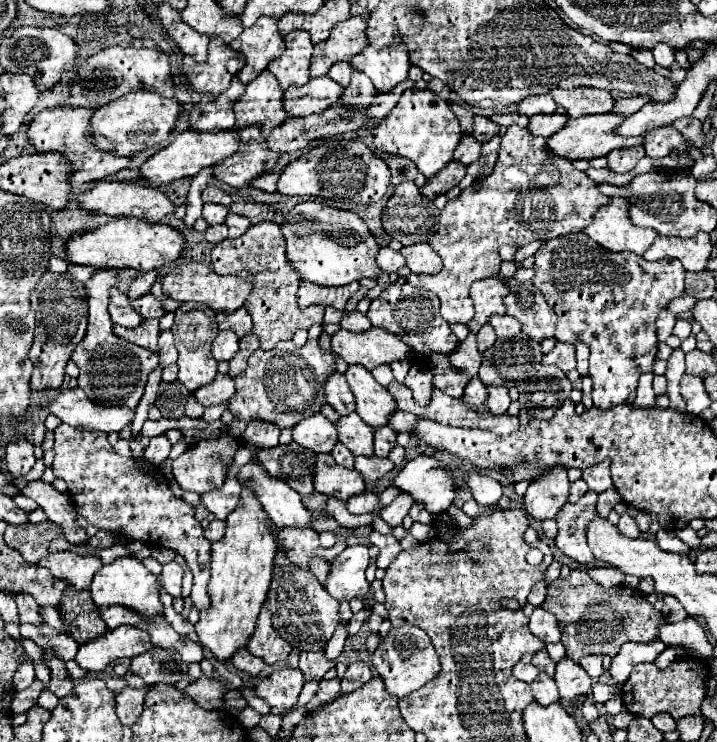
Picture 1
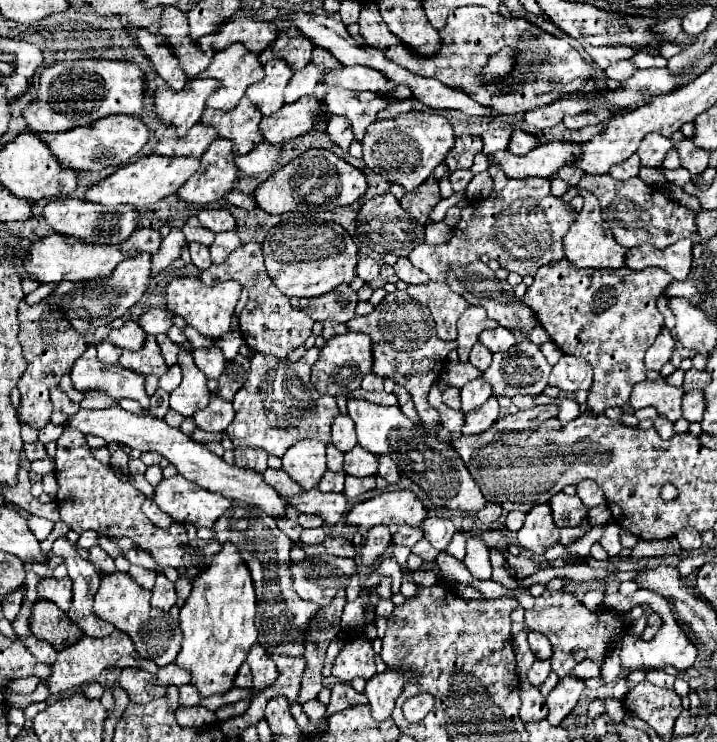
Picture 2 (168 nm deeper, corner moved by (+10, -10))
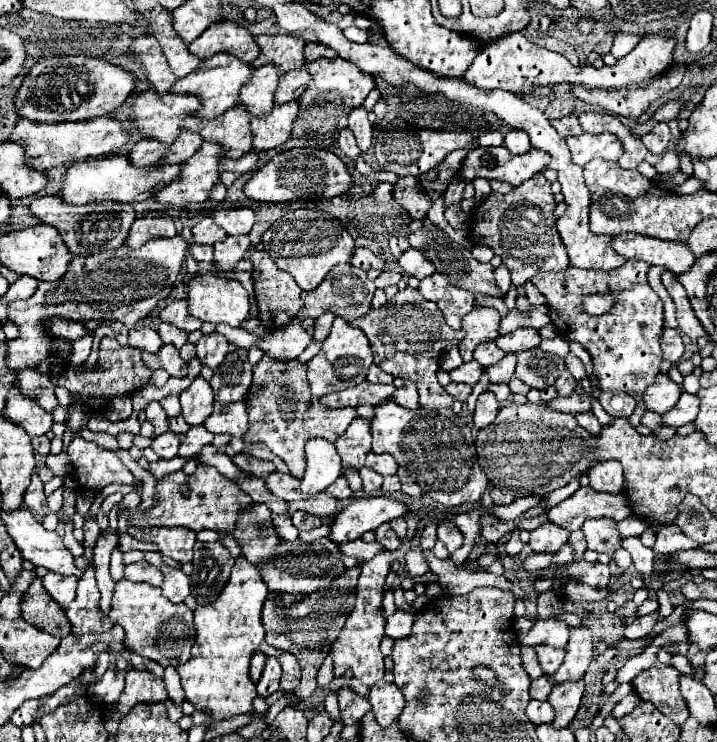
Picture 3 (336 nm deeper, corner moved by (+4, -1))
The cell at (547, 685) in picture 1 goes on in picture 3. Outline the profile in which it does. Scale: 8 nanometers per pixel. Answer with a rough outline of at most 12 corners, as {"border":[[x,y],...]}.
{"border":[[530,699],[526,715],[534,725],[552,723],[548,701]]}

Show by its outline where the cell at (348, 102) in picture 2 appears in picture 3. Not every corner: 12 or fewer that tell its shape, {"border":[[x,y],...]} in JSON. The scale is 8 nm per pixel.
{"border":[[364,105],[350,109],[348,127],[360,151],[372,145],[374,127]]}

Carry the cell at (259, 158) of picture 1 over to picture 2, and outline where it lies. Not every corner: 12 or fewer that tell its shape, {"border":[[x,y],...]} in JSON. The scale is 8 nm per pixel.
{"border":[[214,140],[176,196],[208,204],[234,188],[232,142]]}

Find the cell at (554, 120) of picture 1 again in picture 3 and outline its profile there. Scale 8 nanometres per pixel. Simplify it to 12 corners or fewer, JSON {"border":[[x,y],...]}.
{"border":[[510,129],[504,147],[522,155],[532,149],[528,133]]}

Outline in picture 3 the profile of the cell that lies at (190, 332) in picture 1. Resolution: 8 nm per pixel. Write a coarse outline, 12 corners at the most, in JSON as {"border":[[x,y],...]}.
{"border":[[198,375],[180,393],[188,425],[204,423],[212,413],[214,393]]}

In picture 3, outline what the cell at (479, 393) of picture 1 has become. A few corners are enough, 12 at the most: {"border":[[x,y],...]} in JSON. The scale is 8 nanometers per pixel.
{"border":[[508,353],[502,361],[486,367],[490,383],[508,383],[516,357]]}

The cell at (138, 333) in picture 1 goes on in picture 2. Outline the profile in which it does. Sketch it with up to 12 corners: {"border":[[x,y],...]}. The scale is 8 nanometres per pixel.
{"border":[[154,336],[138,352],[124,350],[120,366],[162,376],[168,366]]}

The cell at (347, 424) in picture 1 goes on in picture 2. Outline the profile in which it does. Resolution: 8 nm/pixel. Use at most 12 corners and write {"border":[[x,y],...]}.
{"border":[[362,446],[344,456],[350,476],[376,476],[378,458]]}

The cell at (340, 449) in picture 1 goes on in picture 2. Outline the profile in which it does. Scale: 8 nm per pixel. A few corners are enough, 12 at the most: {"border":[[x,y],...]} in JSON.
{"border":[[326,472],[318,490],[342,492],[344,474]]}

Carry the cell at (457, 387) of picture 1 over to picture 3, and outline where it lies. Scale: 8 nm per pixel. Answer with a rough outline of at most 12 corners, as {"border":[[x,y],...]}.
{"border":[[466,383],[446,385],[446,393],[466,401],[472,387]]}

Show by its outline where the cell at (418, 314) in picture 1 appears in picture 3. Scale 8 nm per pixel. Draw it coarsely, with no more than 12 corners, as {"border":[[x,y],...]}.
{"border":[[397,293],[352,321],[374,363],[418,385],[424,409],[462,403],[436,379],[464,331],[436,303]]}

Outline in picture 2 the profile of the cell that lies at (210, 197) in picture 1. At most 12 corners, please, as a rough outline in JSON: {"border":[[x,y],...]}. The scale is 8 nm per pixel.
{"border":[[202,210],[198,220],[214,234],[236,230],[228,210]]}

